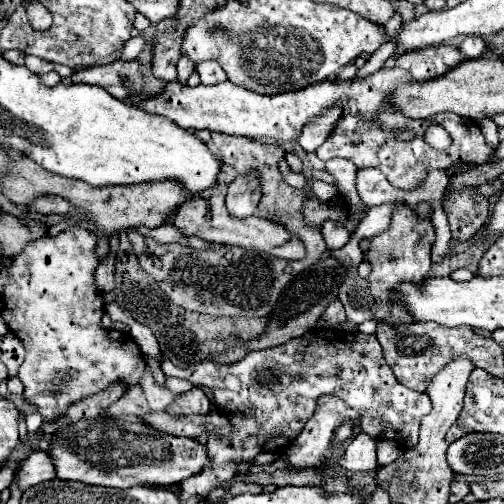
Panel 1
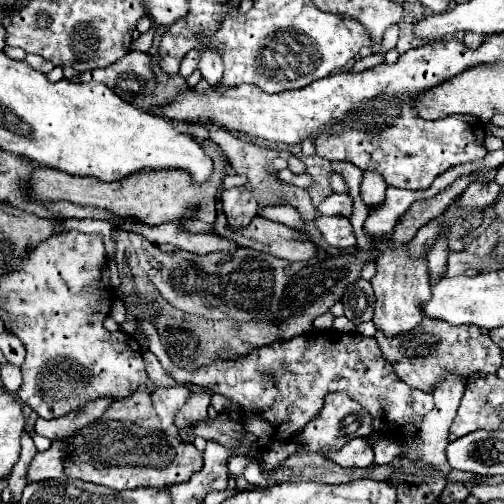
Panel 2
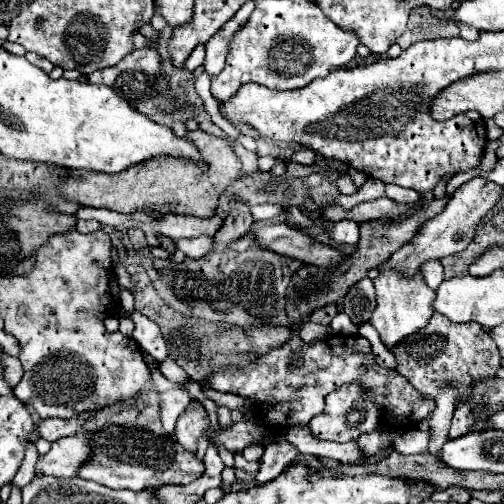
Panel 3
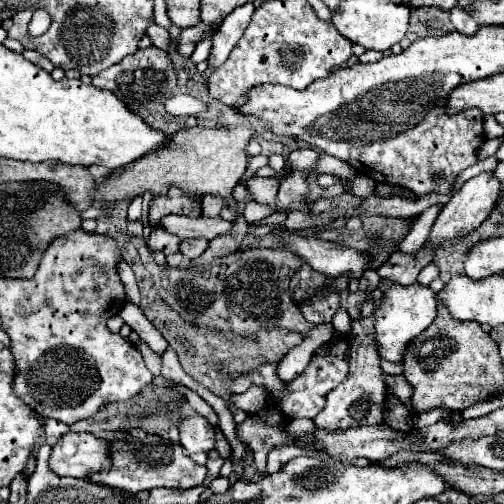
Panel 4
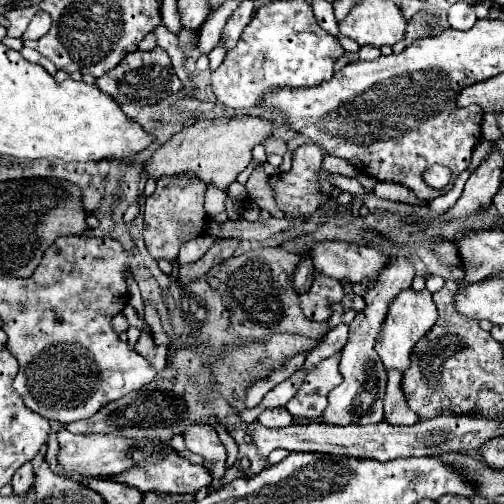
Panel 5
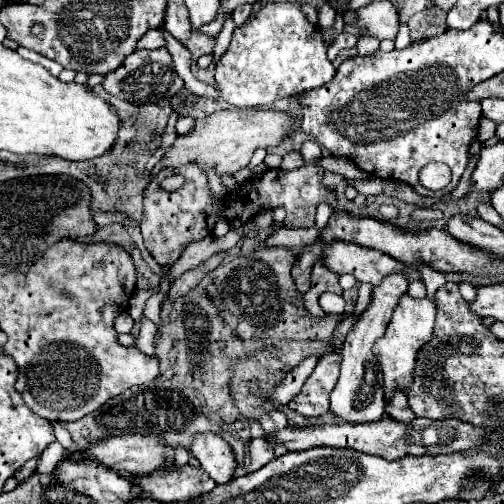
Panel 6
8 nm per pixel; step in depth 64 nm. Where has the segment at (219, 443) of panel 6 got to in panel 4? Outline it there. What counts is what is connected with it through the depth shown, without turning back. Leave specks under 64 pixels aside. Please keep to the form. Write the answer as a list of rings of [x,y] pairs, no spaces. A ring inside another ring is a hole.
[[[200,414],[188,416],[180,424],[180,444],[186,452],[216,452],[214,428]]]

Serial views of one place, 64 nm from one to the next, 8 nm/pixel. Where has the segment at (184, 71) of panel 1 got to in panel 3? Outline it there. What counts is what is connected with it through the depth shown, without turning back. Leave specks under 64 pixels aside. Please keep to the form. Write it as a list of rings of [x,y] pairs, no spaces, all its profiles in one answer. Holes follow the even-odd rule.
[[[204,44],[196,46],[196,48],[192,50],[192,54],[188,56],[188,60],[186,60],[184,68],[188,68],[188,70],[196,70],[196,68],[204,62],[204,52],[206,52],[206,46],[204,46]]]

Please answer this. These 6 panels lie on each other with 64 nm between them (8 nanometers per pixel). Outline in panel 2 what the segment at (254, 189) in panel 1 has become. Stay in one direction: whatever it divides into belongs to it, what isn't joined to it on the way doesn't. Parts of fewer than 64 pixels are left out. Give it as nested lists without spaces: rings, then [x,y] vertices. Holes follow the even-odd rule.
[[[230,188],[222,192],[222,204],[226,214],[226,224],[232,230],[246,228],[258,214],[258,202],[246,188]]]

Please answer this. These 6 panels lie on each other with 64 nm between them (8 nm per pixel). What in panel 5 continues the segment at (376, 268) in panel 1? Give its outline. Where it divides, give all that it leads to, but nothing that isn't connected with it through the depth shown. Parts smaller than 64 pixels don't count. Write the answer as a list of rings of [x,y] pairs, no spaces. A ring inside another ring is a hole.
[[[408,288],[400,292],[400,296],[396,296],[396,300],[390,304],[388,316],[384,320],[384,328],[380,330],[380,338],[376,340],[376,346],[374,346],[386,370],[400,370],[400,372],[408,370],[412,348],[420,338],[424,338],[424,334],[428,334],[428,330],[436,322],[436,316],[438,316],[436,304],[432,302],[432,294],[428,290],[414,292],[412,288]]]

